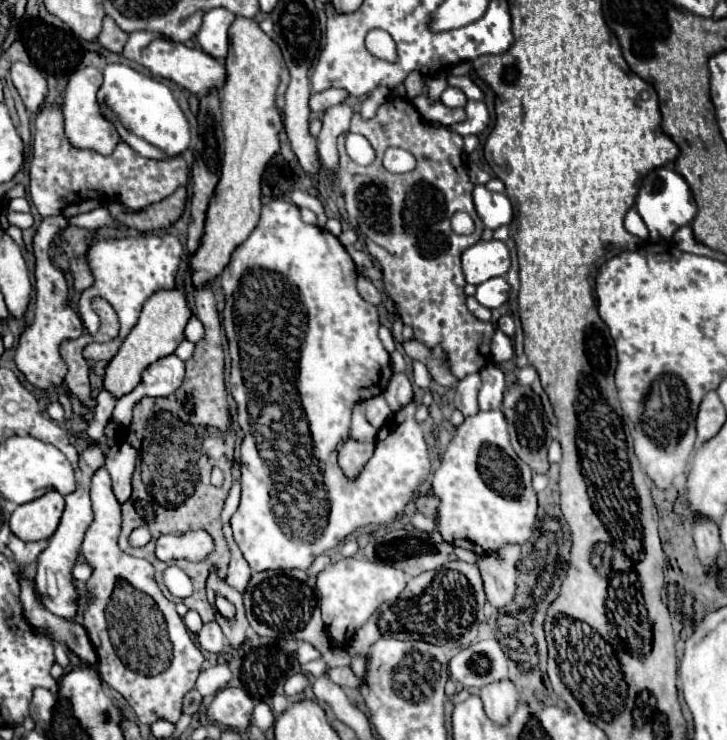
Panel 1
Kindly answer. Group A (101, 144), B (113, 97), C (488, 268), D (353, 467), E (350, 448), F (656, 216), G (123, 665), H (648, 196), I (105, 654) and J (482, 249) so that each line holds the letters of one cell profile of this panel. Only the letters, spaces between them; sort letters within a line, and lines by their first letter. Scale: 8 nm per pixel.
A
B
C J
D E
F H
G I

